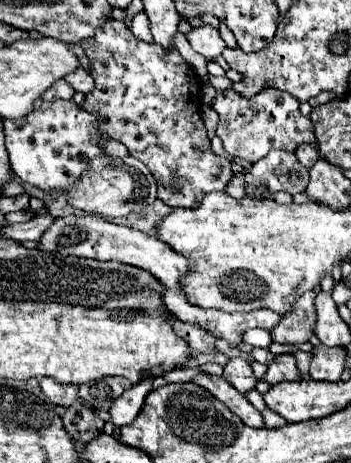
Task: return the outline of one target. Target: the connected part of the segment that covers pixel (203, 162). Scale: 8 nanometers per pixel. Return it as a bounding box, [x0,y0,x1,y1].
[81,19,233,209]

